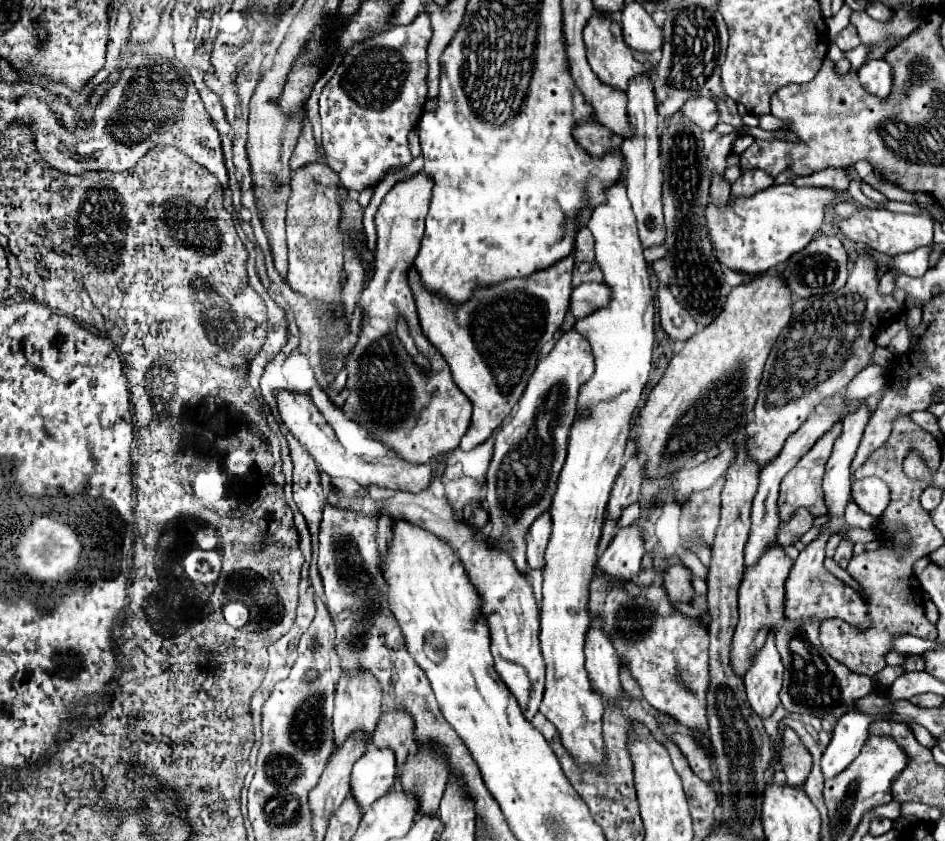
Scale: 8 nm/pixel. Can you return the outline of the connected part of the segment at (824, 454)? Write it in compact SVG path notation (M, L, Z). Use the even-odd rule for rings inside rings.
M834 424L834 428L830 432L826 432L812 448L806 456L800 458L800 462L792 468L792 472L788 472L780 484L780 498L778 498L778 506L780 506L780 520L784 522L792 510L804 506L812 516L824 516L824 492L822 492L822 474L824 474L824 464L832 452L832 444L840 434L840 424Z

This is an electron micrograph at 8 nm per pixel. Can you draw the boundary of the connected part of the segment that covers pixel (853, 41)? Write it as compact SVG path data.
M848 24L848 26L840 32L840 36L836 38L836 44L838 44L838 48L840 48L842 52L848 52L848 50L856 48L856 46L860 44L860 38L856 36L856 28L852 28L852 24Z

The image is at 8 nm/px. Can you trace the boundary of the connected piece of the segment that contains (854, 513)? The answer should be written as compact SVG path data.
M854 502L848 504L848 508L846 508L846 524L848 524L850 528L866 528L866 530L870 530L870 528L876 526L876 522L878 522L876 518L860 512Z

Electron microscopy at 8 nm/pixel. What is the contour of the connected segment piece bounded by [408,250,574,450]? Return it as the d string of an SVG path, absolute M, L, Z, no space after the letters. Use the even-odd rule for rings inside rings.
M574 250L564 260L556 262L544 270L536 270L530 276L508 278L508 280L502 280L492 286L480 286L480 288L476 288L472 298L462 304L452 304L444 296L430 292L422 284L416 268L408 270L408 284L410 284L410 290L416 300L422 332L440 350L440 354L444 356L444 360L450 366L456 386L462 388L462 392L470 398L470 402L474 406L470 428L460 442L462 450L472 450L474 446L486 442L486 438L510 416L512 408L520 400L520 396L528 384L528 378L536 370L538 354L540 354L544 340L552 340L556 330L564 322L564 316L570 306L570 294L572 294L572 270L574 270Z

